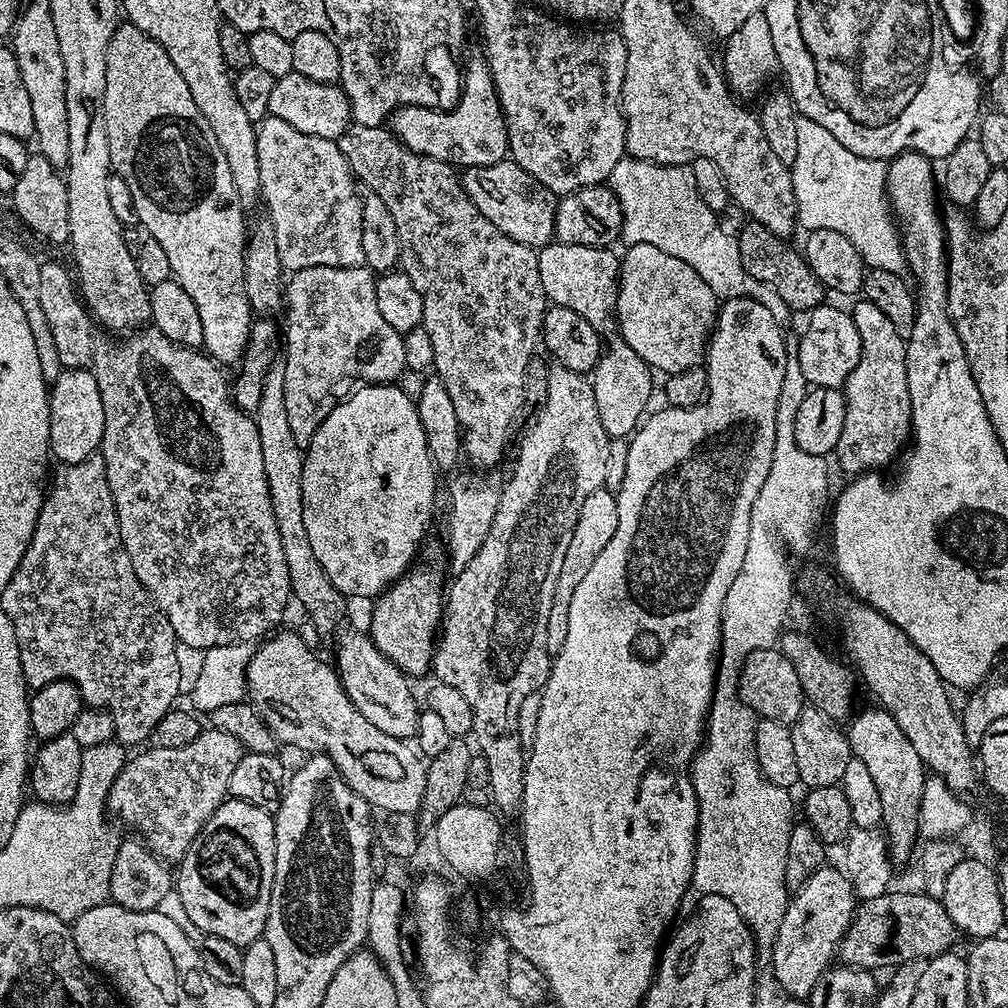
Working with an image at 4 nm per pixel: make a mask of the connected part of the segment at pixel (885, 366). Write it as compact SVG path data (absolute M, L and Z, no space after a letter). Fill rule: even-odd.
M863 298L857 299L856 305L850 308L850 315L854 326L860 335L860 356L856 359L856 365L850 375L848 381L842 386L844 394L844 405L846 406L846 422L842 426L842 438L838 438L838 446L834 453L834 459L840 463L840 468L844 472L849 472L849 477L855 478L864 475L865 472L873 470L884 470L884 467L895 458L896 455L905 451L906 445L909 443L912 435L912 407L910 406L910 386L908 385L908 371L906 370L906 342L898 334L898 330L894 330L894 326L886 319L886 314L882 314L882 310L878 310L878 306L874 306L874 302Z

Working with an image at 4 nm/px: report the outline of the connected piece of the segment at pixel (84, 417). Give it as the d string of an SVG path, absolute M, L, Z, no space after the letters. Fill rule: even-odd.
M64 368L50 386L50 438L48 447L60 464L77 464L99 449L104 433L102 394L98 394L98 382L88 368Z

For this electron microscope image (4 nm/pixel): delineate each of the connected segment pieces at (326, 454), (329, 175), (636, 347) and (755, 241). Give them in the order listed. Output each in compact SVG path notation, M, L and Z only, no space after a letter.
M395 383L369 384L360 386L353 396L341 399L326 414L326 418L318 426L312 440L306 446L304 453L304 465L302 466L302 514L306 521L306 535L310 537L310 546L314 549L314 555L318 562L322 562L322 570L326 570L326 578L334 582L336 589L345 598L352 596L379 597L393 582L399 580L405 572L413 567L412 559L432 524L432 515L436 512L436 475L438 469L432 463L432 455L426 444L426 434L422 430L422 422L418 418L416 401L405 394Z
M269 115L257 127L256 149L260 196L266 202L267 219L274 226L281 267L288 272L310 266L361 267L365 258L361 200L339 143L304 135Z
M629 244L626 251L628 253L623 253L620 260L619 292L617 294L615 314L622 338L629 344L630 349L638 354L638 358L644 359L649 367L657 373L664 372L663 374L671 374L697 367L705 359L712 330L716 327L718 297L712 293L710 286L706 286L706 282L702 282L702 278L698 278L698 274L694 270L690 270L690 266L686 266L686 262L682 262L682 258L674 258L674 254L666 254L666 250L658 250L658 246L646 246L645 244Z
M755 222L745 223L740 232L740 241L736 244L736 252L740 255L740 264L756 280L769 284L776 291L776 296L788 308L796 312L811 313L813 308L825 303L826 289L824 283L812 273L803 255L792 248L787 248L785 241L779 236L770 234L766 226Z

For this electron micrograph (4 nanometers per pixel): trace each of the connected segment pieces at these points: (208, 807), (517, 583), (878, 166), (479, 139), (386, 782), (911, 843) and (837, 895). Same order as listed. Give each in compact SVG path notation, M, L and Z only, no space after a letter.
M208 726L194 738L194 742L186 742L186 746L173 748L145 747L136 757L129 759L124 769L114 778L108 791L107 811L113 817L117 816L128 828L133 828L142 837L143 843L148 846L161 860L165 862L179 862L186 854L190 842L210 822L214 810L229 799L228 787L230 774L234 774L234 766L242 762L245 751L242 742L234 738L234 734L225 734L223 730Z
M553 363L548 370L548 389L542 407L539 409L540 417L532 424L532 429L524 436L524 441L520 444L520 453L516 456L516 469L512 472L512 477L508 480L508 485L503 485L498 510L494 514L494 522L490 526L490 534L486 534L486 542L470 558L468 565L458 573L455 573L452 588L446 592L446 607L442 621L442 631L438 636L436 653L432 655L431 671L436 672L435 679L446 686L454 686L454 690L462 690L462 698L470 702L472 711L472 732L476 740L480 743L478 748L479 755L486 758L489 767L489 784L491 791L491 803L495 805L501 813L519 813L520 803L524 797L524 761L526 759L526 749L522 746L522 738L518 738L518 706L522 706L522 701L531 692L540 692L548 680L548 675L552 669L553 653L548 650L546 642L546 621L550 619L550 602L554 602L554 585L558 582L558 573L562 571L562 561L566 555L566 549L570 546L570 534L574 534L574 526L578 522L578 510L582 510L582 502L594 494L594 490L605 487L604 479L608 476L608 459L612 456L610 437L603 429L602 421L598 414L598 406L595 405L595 392L592 389L593 381L587 375L575 372L569 368L564 368L560 364Z
M797 115L798 158L790 165L796 199L796 222L801 229L838 230L850 238L854 250L868 268L903 273L904 245L888 202L888 164L883 160L850 154L830 130L810 118Z
M487 59L467 61L462 72L460 101L450 110L405 108L393 112L390 130L414 154L429 156L461 169L490 166L509 155L508 127Z
M299 631L279 632L265 639L259 645L261 648L257 652L255 649L249 655L246 685L247 699L264 719L276 741L281 745L289 744L292 748L301 748L304 754L328 756L340 771L340 776L350 786L350 790L357 792L373 809L381 808L381 813L384 814L419 813L422 796L426 794L428 765L425 757L409 741L399 740L390 734L382 734L382 730L378 730L374 722L368 721L358 710L358 706L350 702L344 683L340 681L340 673L329 661L327 664L312 653L315 652L313 645L307 644L300 637Z
M873 706L865 712L859 712L851 717L847 725L848 745L852 748L855 760L866 762L866 770L870 770L874 786L878 786L878 794L882 797L882 828L888 841L888 854L893 861L900 862L911 854L920 836L920 807L926 769L910 738L902 734L898 722L894 722L887 710Z
M823 866L812 873L805 884L794 892L788 901L786 914L782 914L782 926L778 926L778 934L772 940L770 965L772 973L776 975L776 981L782 986L782 990L786 990L786 994L807 1001L808 995L814 990L814 982L818 982L818 978L828 971L830 965L837 959L843 936L847 934L848 928L854 921L857 905L856 891L839 867Z

